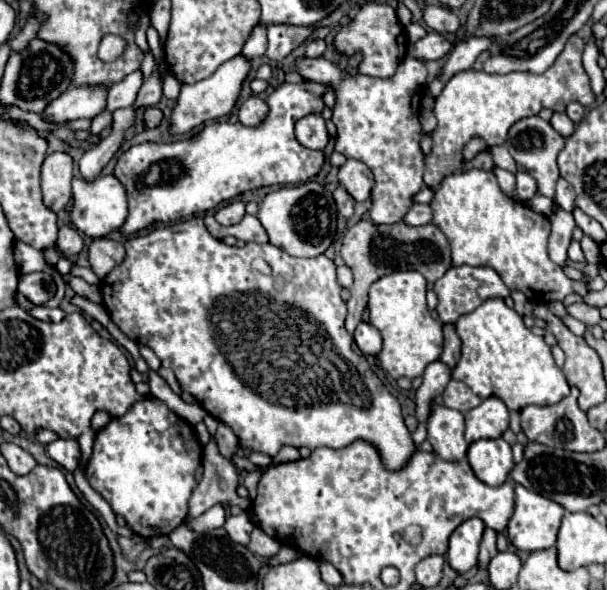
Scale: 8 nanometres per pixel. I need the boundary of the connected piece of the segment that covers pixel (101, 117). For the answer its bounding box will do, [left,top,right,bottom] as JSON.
[90,112,112,134]

